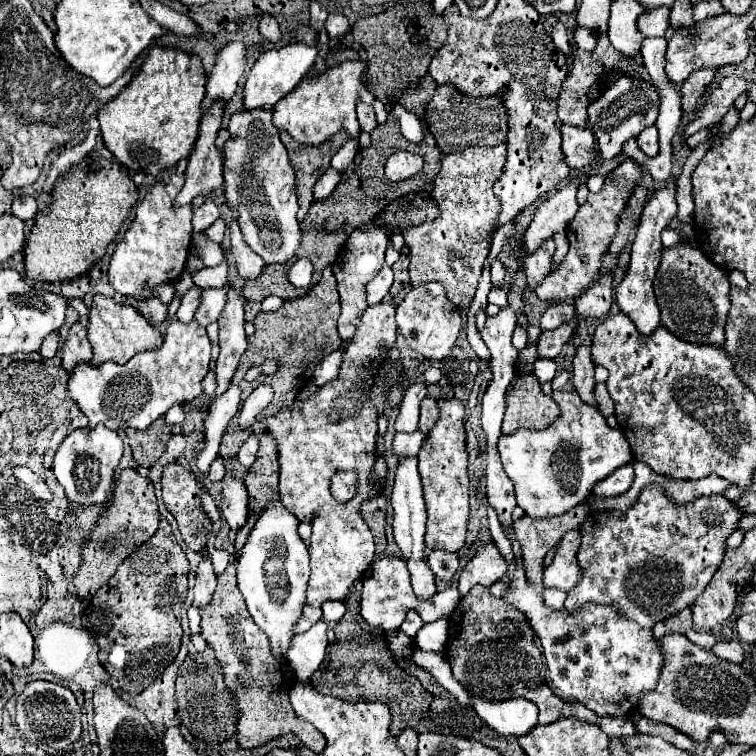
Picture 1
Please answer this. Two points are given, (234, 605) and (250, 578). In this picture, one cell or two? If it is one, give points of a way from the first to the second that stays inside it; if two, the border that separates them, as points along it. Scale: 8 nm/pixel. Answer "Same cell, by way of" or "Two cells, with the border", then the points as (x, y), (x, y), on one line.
Two cells, with the border (235, 562), (237, 585), (250, 611), (251, 619), (254, 619), (260, 630), (267, 634), (271, 653), (274, 653), (281, 659), (285, 659)

